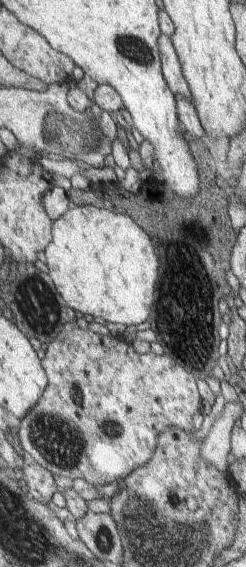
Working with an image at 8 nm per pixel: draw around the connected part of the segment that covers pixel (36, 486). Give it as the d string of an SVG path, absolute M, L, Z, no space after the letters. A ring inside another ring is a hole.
M32 461L30 466L24 466L22 470L25 473L30 493L36 497L38 502L48 504L53 508L52 502L55 494L60 490L54 473L35 461Z

